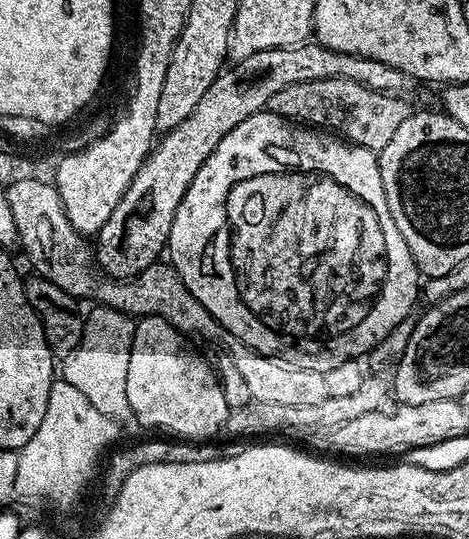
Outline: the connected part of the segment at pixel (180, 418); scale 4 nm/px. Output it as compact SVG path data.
M143 315L136 320L133 328L131 361L127 361L127 401L133 410L133 419L145 427L162 427L174 431L174 436L189 441L201 441L213 437L224 428L230 408L223 395L221 380L214 368L197 351L188 347L186 336L176 331L170 323L158 315Z

